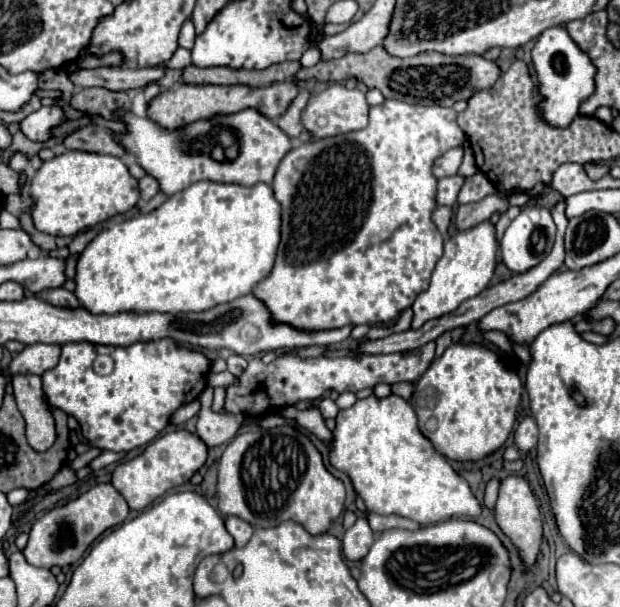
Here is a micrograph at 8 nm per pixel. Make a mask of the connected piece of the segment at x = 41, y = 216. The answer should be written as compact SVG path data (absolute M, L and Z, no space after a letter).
M70 150L42 162L38 172L28 180L26 194L34 202L30 208L34 228L52 236L76 236L116 214L128 212L140 200L138 182L120 158L80 150Z

